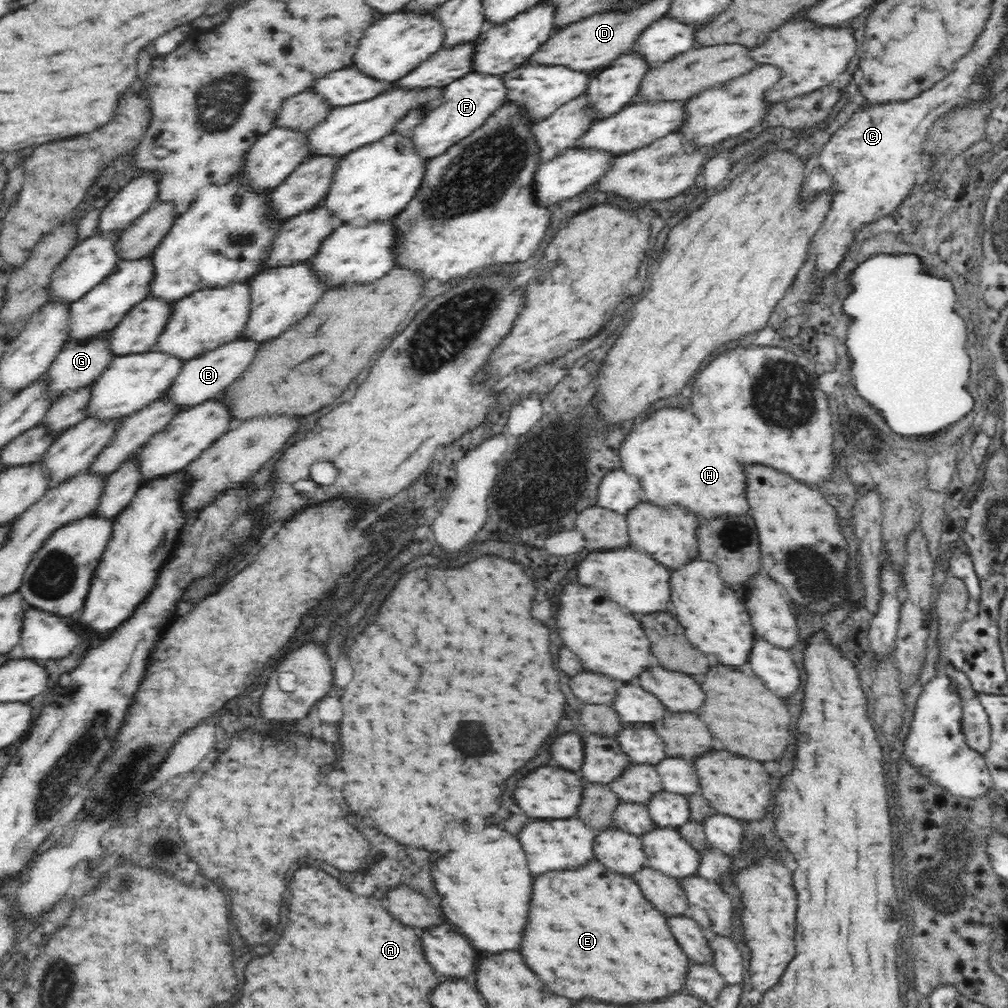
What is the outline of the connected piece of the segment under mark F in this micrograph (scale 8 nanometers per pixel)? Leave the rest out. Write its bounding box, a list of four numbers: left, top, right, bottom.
[412,71,508,157]

